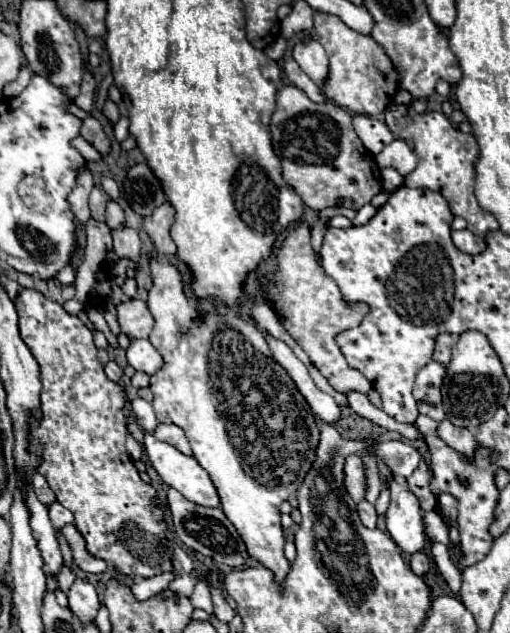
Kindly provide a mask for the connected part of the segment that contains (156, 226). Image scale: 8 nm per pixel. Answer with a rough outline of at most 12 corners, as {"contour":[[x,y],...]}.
{"contour":[[170,202],[144,218],[144,230],[152,236],[160,254],[176,254],[170,238],[174,208]]}

